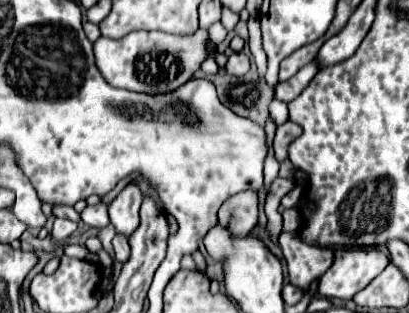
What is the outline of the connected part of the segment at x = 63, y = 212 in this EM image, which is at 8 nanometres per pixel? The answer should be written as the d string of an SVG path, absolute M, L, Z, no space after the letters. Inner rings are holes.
M63 205L63 207L53 207L53 215L55 215L55 217L71 219L71 221L75 221L75 223L79 223L79 221L81 221L79 213L77 213L73 207L67 207L67 205Z

